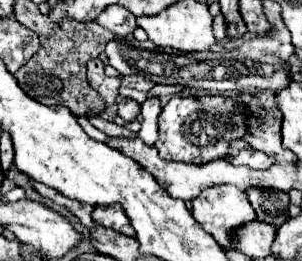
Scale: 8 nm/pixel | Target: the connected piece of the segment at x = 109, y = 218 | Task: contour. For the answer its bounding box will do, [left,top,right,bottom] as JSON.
[93,205,133,235]

